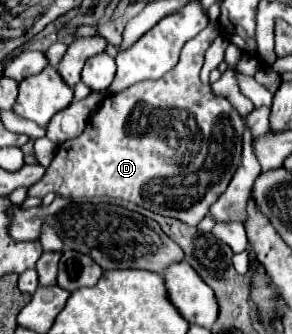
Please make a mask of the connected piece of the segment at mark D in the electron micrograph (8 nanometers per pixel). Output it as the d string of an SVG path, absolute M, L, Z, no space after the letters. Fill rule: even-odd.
M208 24L198 36L184 44L180 62L172 72L164 74L164 78L142 80L140 84L132 84L132 88L124 88L124 92L106 96L100 102L100 108L90 116L84 132L58 146L50 168L40 182L30 186L28 194L38 198L44 198L48 192L64 198L112 196L144 206L156 214L178 218L190 226L198 226L208 214L208 208L216 202L216 196L228 188L228 180L240 166L242 156L244 118L240 118L226 96L216 96L210 84L200 80L204 52L218 34L220 28ZM174 158L184 158L184 166L176 164Z

